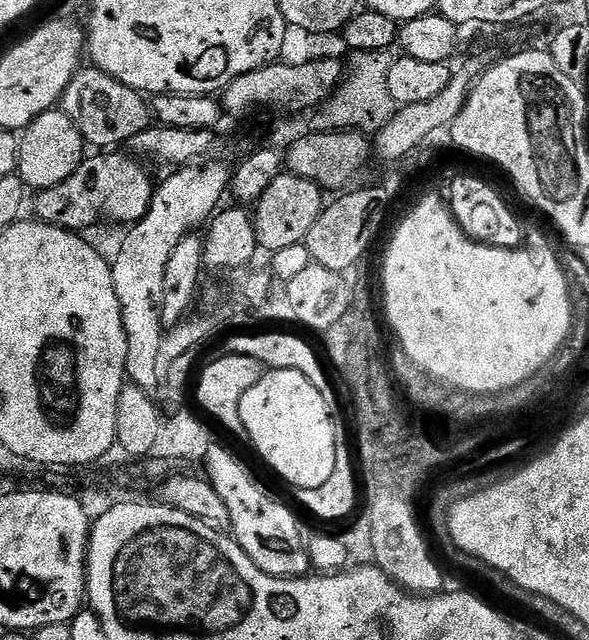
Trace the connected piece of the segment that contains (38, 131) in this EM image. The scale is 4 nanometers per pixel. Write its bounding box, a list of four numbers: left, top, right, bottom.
[17,109,85,192]

